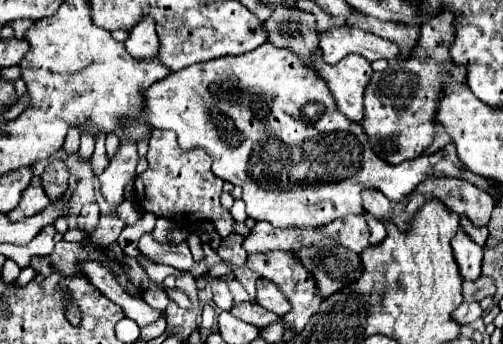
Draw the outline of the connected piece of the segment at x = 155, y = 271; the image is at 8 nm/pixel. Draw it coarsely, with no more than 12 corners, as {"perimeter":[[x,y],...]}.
{"perimeter":[[138,260],[150,280],[162,284],[165,275],[179,270],[165,264]]}

